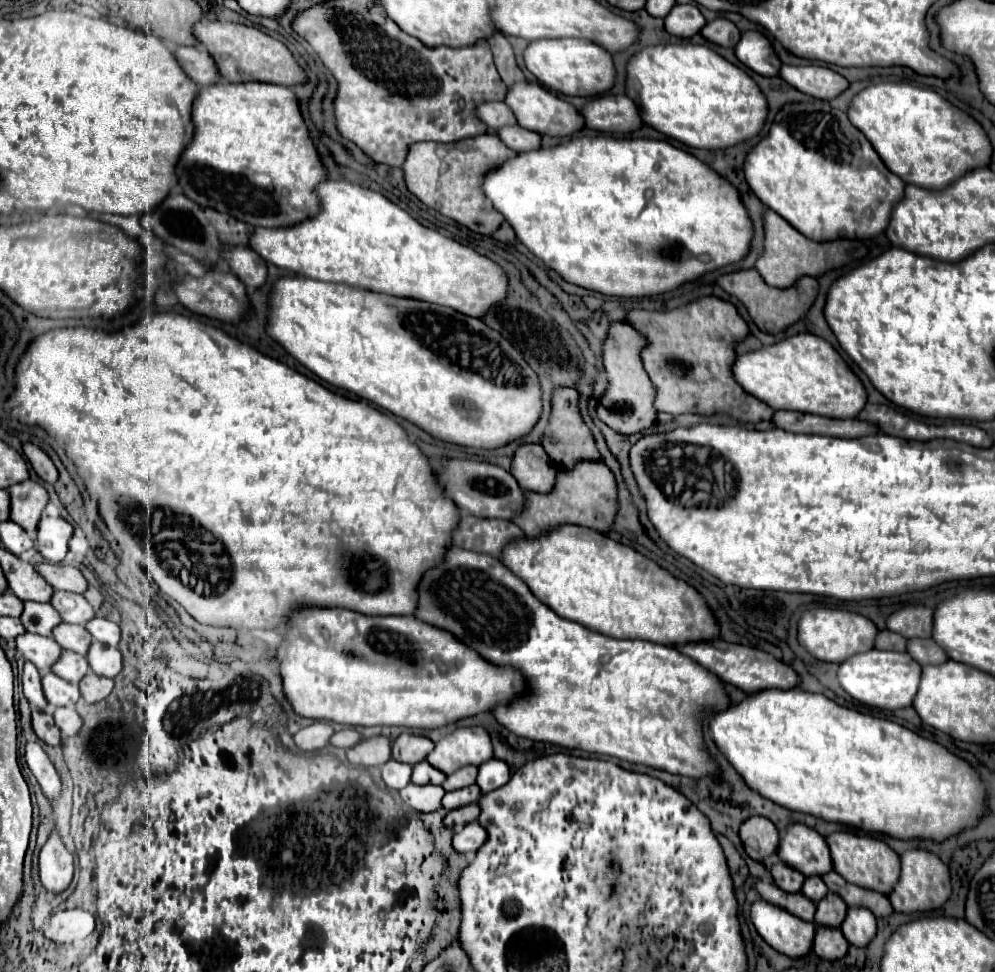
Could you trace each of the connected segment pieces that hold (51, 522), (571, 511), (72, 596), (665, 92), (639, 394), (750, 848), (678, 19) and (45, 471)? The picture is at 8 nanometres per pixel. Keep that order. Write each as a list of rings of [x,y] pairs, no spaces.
[[[41,516],[37,524],[37,550],[49,562],[61,562],[67,554],[67,542],[71,538],[73,526],[63,518]]]
[[[579,460],[571,470],[557,472],[555,478],[555,488],[551,492],[541,494],[541,492],[531,492],[525,490],[525,504],[523,512],[511,518],[517,528],[521,528],[527,536],[537,536],[545,528],[553,528],[555,524],[581,524],[595,528],[599,532],[605,532],[615,516],[617,510],[617,490],[615,490],[615,480],[611,470],[603,462],[593,462],[593,460]]]
[[[61,590],[53,592],[51,606],[59,612],[63,622],[67,622],[67,624],[85,624],[87,620],[91,620],[95,616],[93,608],[85,600],[84,593],[61,592]]]
[[[657,44],[635,52],[627,62],[625,94],[637,104],[641,120],[657,132],[691,148],[727,148],[755,136],[767,116],[767,100],[759,86],[737,66],[703,44]]]
[[[611,322],[607,330],[607,338],[603,340],[603,366],[607,372],[607,388],[599,398],[597,416],[609,428],[619,434],[635,434],[643,428],[649,428],[655,422],[655,408],[653,408],[653,386],[649,384],[649,376],[643,370],[639,350],[643,348],[645,340],[637,330],[633,330],[627,322]]]
[[[751,816],[745,820],[745,824],[739,828],[739,838],[745,846],[745,852],[753,860],[763,860],[765,856],[773,854],[777,850],[779,832],[767,818]]]
[[[675,4],[665,16],[665,30],[681,38],[691,38],[699,32],[699,28],[703,28],[703,24],[705,18],[693,4]]]
[[[25,444],[25,446],[23,446],[23,452],[25,452],[25,458],[29,460],[31,468],[33,468],[35,474],[45,482],[47,488],[57,482],[57,476],[59,476],[59,474],[57,474],[57,468],[53,466],[51,458],[49,458],[43,450],[39,450],[39,448],[33,446],[33,444]]]

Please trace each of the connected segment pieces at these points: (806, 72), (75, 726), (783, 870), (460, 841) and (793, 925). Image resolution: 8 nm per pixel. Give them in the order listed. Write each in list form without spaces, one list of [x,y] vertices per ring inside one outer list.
[[[783,64],[779,70],[779,76],[793,88],[801,90],[803,94],[809,94],[821,100],[831,100],[849,86],[849,82],[841,74],[825,66],[813,66],[813,64],[811,66]]]
[[[57,708],[53,712],[53,718],[55,718],[55,724],[57,728],[63,732],[63,734],[77,734],[77,730],[81,728],[81,718],[79,714],[75,712],[75,708]]]
[[[785,862],[773,864],[771,876],[773,876],[775,884],[785,892],[799,892],[803,886],[803,880],[805,880],[805,876],[801,872],[797,872],[795,868],[789,868]]]
[[[475,820],[453,836],[453,848],[461,854],[475,854],[487,842],[485,828]]]
[[[765,900],[751,904],[751,922],[763,940],[777,952],[789,956],[805,956],[813,946],[815,924],[789,916],[783,908]]]

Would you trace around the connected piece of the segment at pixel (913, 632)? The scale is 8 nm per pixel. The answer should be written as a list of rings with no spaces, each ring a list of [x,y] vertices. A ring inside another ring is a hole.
[[[903,606],[887,618],[887,628],[909,638],[929,638],[931,636],[933,610],[927,606]]]

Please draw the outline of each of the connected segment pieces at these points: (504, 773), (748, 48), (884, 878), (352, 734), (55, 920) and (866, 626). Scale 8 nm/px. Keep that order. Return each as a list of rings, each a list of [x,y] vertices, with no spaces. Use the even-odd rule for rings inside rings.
[[[491,758],[491,760],[487,760],[487,762],[483,762],[479,766],[477,784],[479,784],[479,788],[481,788],[483,794],[501,788],[507,782],[509,782],[509,766],[503,760]]]
[[[757,30],[741,32],[741,38],[733,50],[735,50],[737,60],[743,62],[753,72],[761,76],[777,76],[781,62],[773,52],[771,42],[761,32]]]
[[[831,832],[825,840],[831,850],[833,870],[837,870],[845,880],[851,880],[851,884],[857,886],[879,890],[883,894],[891,892],[893,884],[899,878],[899,856],[883,840],[871,834],[855,834],[855,832]]]
[[[345,728],[345,730],[339,730],[339,732],[335,732],[331,738],[329,738],[329,744],[331,746],[337,746],[337,748],[351,748],[353,744],[357,744],[361,740],[361,736],[355,732],[355,730],[349,730],[349,728]]]
[[[61,910],[51,916],[51,928],[45,932],[45,936],[57,944],[69,944],[75,940],[81,940],[89,936],[95,928],[95,918],[81,910]]]
[[[811,608],[805,610],[797,624],[797,640],[807,648],[811,656],[825,662],[841,662],[853,654],[867,652],[873,648],[877,628],[871,620],[861,614],[847,610],[831,610],[831,608]]]

